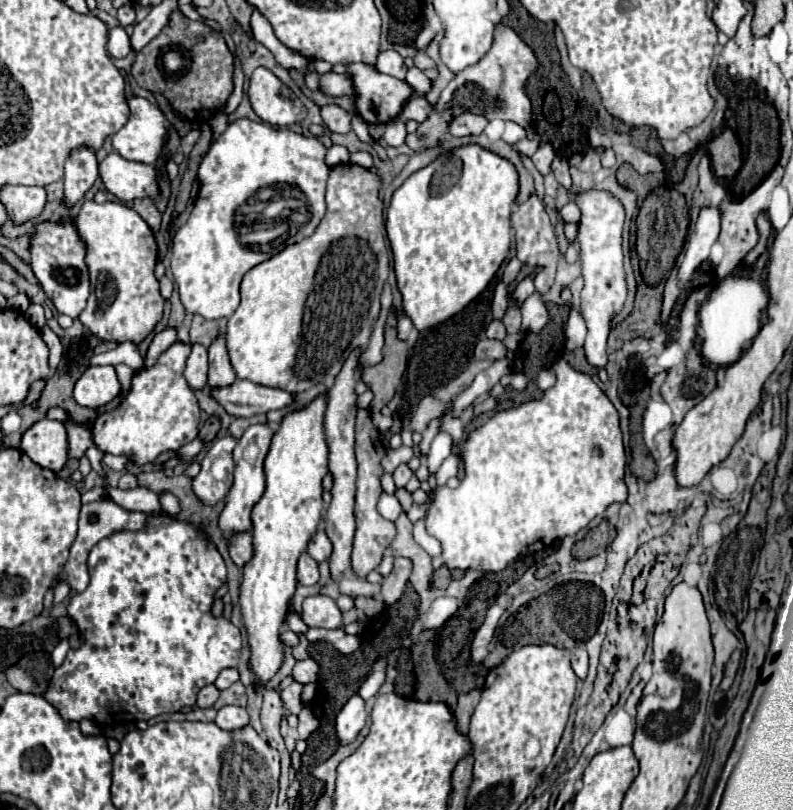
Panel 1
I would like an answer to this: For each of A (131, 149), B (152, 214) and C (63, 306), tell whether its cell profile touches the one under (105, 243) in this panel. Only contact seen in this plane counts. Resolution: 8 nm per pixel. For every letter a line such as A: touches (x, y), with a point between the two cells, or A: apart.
A: apart
B: touches (141, 217)
C: touches (85, 265)

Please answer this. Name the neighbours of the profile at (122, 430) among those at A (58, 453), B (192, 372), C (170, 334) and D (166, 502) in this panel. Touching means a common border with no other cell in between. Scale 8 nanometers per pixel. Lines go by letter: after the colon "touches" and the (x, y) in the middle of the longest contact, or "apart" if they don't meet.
A: apart
B: touches (184, 369)
C: touches (159, 354)
D: apart

